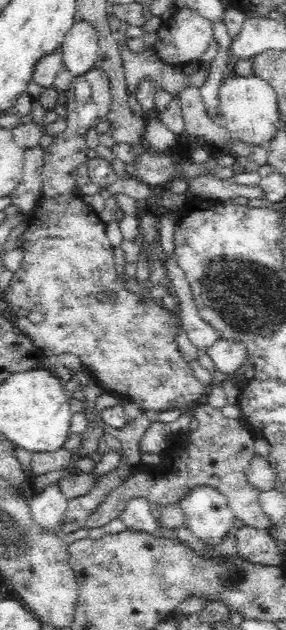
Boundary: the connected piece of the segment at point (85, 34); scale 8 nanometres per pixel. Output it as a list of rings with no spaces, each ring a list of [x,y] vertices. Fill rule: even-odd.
[[[85,20],[73,23],[59,48],[64,66],[73,77],[84,75],[94,68],[98,40],[98,30],[92,24]]]

